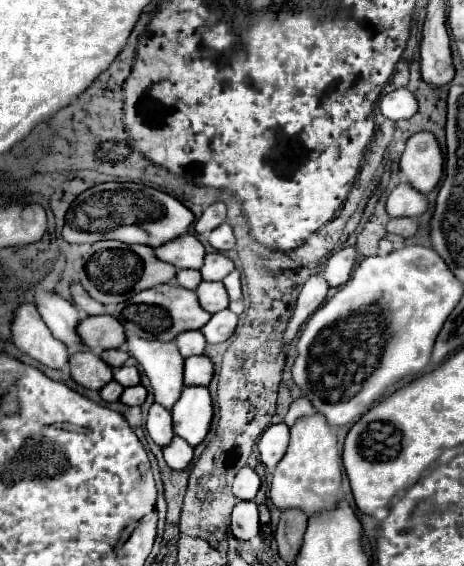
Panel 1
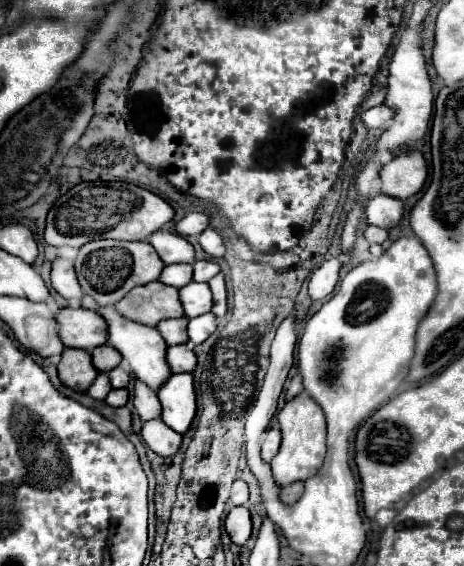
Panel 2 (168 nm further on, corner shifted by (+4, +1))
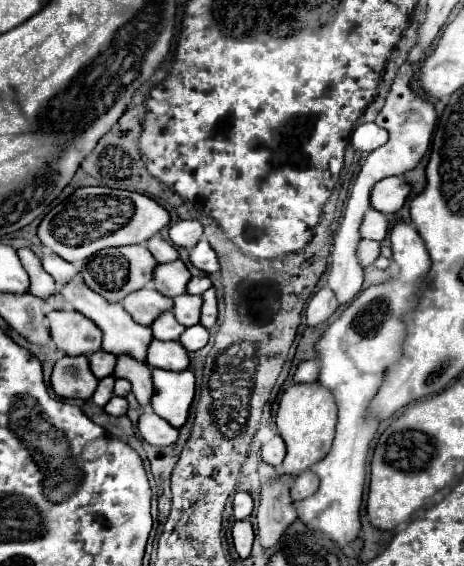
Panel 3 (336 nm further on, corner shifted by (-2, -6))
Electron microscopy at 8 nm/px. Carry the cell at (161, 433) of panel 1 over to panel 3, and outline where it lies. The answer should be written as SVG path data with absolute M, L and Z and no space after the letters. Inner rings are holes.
M119 356L115 364L113 376L125 378L133 386L133 394L137 396L139 404L147 406L151 402L153 394L153 382L151 382L151 368L145 362L135 360L133 356Z

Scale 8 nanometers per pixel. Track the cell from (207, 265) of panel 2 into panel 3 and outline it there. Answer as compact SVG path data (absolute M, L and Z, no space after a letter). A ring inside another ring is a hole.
M197 276L197 278L191 278L189 284L187 284L187 294L197 294L201 296L207 288L211 288L211 280L207 276Z

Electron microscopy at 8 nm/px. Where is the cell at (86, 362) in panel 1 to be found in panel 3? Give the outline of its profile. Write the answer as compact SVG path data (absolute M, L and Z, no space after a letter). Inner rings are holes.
M63 356L53 368L51 386L61 398L89 400L97 388L97 378L85 356Z

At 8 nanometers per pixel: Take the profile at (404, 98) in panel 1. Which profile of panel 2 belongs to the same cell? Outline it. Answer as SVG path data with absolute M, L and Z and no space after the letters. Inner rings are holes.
M381 103L367 109L361 119L369 129L383 129L383 125L389 125L389 121L393 121L393 113L389 113L389 109L385 109L385 103Z

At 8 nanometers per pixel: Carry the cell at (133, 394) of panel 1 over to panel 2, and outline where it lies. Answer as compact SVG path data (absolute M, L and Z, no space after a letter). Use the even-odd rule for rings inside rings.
M111 389L111 393L107 395L105 401L111 407L123 407L127 403L127 399L129 399L129 391L127 389Z

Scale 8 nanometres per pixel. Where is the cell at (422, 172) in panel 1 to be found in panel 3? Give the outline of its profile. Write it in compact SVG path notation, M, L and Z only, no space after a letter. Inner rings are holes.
M391 176L375 184L375 190L371 190L371 208L383 214L395 214L401 210L407 196L409 184L399 176Z

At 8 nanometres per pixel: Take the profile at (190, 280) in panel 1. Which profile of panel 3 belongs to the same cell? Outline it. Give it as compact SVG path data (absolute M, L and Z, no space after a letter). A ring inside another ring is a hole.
M173 260L171 264L157 264L155 266L153 286L163 296L175 298L185 292L189 278L191 278L191 274L189 274L187 266L181 260Z

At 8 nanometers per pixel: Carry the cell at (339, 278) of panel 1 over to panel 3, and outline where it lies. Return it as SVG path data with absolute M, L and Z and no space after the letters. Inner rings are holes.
M327 286L321 288L319 292L313 294L313 298L311 298L309 304L307 304L307 312L305 312L307 326L315 328L315 326L327 322L337 308L339 308L339 304L337 304L333 292L331 292Z

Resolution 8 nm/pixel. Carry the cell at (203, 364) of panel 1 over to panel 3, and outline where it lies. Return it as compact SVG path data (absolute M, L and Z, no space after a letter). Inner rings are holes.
M151 340L149 348L147 348L147 364L151 368L165 368L165 370L185 370L189 366L189 356L187 350L173 340Z

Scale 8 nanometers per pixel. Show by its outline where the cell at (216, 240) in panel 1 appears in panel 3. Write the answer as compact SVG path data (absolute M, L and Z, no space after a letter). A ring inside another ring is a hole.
M201 240L195 248L191 248L189 260L191 260L191 264L193 264L197 270L201 270L201 272L205 272L205 274L213 274L213 272L219 270L217 254L215 254L215 250L211 250L211 246L207 244L207 240Z

